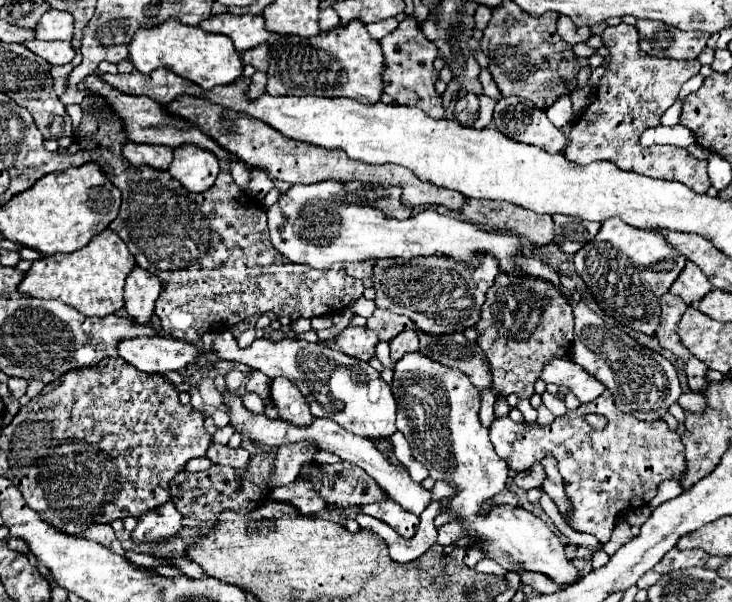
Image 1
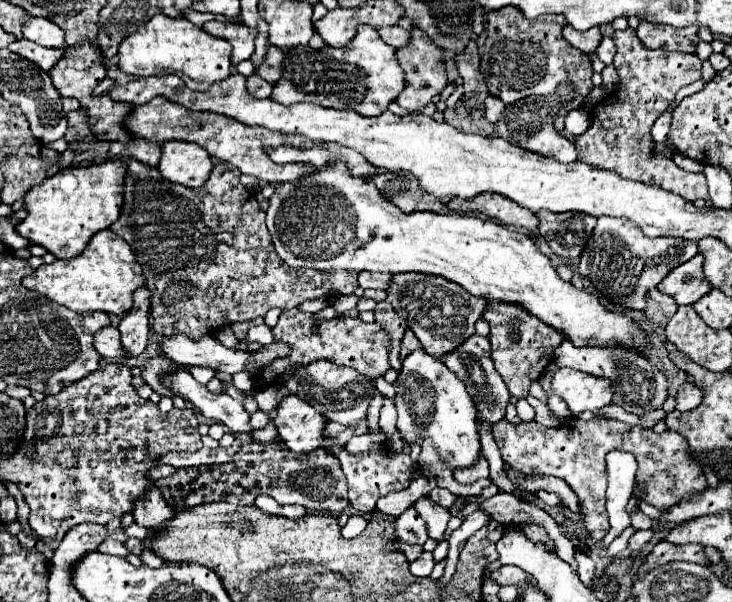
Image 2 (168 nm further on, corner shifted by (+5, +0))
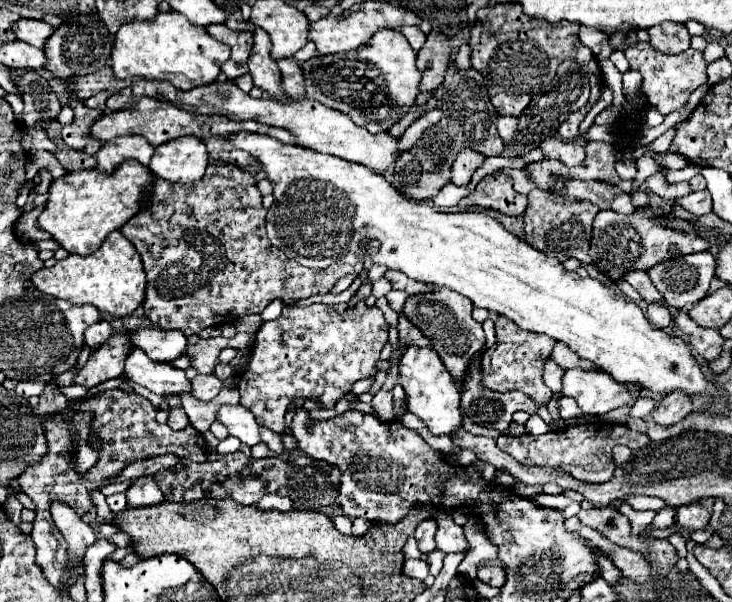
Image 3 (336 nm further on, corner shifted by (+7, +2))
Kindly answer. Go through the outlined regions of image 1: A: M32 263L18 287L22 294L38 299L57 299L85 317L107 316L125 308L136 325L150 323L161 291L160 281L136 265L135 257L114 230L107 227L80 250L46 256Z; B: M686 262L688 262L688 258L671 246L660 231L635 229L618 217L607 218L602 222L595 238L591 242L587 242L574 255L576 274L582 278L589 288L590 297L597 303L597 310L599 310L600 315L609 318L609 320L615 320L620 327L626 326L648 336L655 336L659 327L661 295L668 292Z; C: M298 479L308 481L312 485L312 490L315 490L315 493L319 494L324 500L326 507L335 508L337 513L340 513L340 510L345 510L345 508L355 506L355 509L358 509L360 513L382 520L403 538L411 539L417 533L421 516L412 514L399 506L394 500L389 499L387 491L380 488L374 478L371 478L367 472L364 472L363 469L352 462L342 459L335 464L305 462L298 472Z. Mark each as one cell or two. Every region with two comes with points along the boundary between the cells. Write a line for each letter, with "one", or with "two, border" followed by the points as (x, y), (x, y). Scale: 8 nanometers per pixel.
A: two, border (135, 264), (130, 274), (124, 280), (124, 307)
B: one
C: two, border (388, 499), (363, 504), (358, 509)

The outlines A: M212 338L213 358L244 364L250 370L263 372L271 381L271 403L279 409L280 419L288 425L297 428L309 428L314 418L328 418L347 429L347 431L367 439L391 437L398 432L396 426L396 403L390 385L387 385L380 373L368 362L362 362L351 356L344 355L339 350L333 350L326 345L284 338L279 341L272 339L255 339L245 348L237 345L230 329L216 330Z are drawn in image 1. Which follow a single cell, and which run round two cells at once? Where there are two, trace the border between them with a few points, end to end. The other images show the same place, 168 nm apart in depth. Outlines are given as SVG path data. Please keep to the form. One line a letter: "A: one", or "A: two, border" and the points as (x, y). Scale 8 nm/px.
A: two, border (272, 379), (281, 376), (289, 380), (304, 396), (314, 417)

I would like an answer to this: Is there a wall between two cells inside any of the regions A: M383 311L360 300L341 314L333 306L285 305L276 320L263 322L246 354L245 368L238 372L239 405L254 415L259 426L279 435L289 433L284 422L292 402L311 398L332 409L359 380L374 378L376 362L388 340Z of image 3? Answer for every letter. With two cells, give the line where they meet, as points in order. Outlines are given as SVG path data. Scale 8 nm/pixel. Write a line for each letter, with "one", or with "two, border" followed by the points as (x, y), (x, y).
A: one

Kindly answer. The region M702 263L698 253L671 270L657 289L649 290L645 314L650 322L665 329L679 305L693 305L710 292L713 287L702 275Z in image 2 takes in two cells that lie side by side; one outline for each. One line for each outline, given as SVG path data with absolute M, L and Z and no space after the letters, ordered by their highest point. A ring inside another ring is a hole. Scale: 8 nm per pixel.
M696 254L690 260L671 270L657 289L674 298L676 304L693 305L713 288L702 275L703 257Z
M651 289L647 294L646 318L655 326L665 329L678 307L679 304L676 304L674 298L658 289Z

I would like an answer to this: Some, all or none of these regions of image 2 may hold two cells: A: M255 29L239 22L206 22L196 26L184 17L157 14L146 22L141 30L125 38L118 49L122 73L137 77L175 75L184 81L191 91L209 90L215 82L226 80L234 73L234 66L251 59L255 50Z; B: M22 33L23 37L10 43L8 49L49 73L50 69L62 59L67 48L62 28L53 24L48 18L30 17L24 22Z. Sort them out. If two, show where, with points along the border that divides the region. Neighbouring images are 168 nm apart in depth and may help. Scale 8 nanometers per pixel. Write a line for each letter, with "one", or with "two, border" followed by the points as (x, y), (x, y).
A: two, border (200, 27), (207, 33), (223, 37), (228, 42), (231, 46), (230, 60), (233, 66)
B: two, border (22, 37), (48, 47), (64, 49)

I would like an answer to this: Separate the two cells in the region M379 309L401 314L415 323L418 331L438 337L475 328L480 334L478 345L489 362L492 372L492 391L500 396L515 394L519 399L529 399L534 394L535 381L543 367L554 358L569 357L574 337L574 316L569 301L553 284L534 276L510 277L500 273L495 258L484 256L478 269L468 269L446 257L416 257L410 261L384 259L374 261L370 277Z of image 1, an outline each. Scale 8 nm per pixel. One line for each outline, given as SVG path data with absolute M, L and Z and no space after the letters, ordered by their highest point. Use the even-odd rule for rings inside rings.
M484 256L478 269L468 269L446 257L416 257L410 261L384 259L374 261L370 279L379 309L401 314L415 323L418 331L438 337L474 328L481 319L481 310L487 291L499 275L495 258Z
M499 273L487 291L481 319L474 328L480 333L478 345L491 368L492 391L500 396L515 394L519 399L529 399L543 367L554 358L569 357L574 316L567 298L549 281Z

